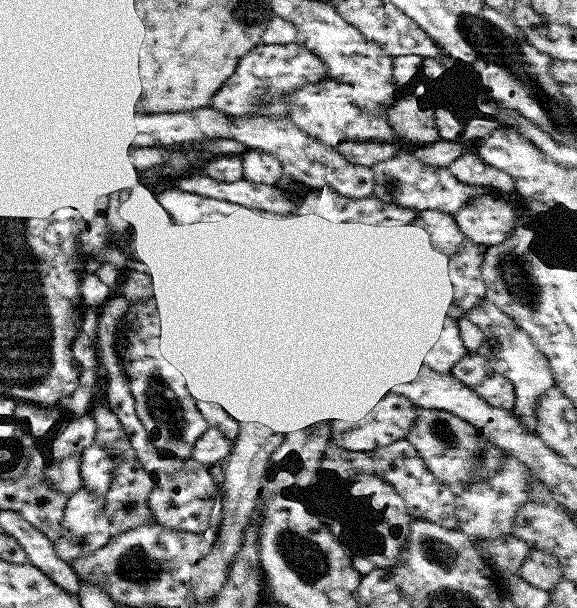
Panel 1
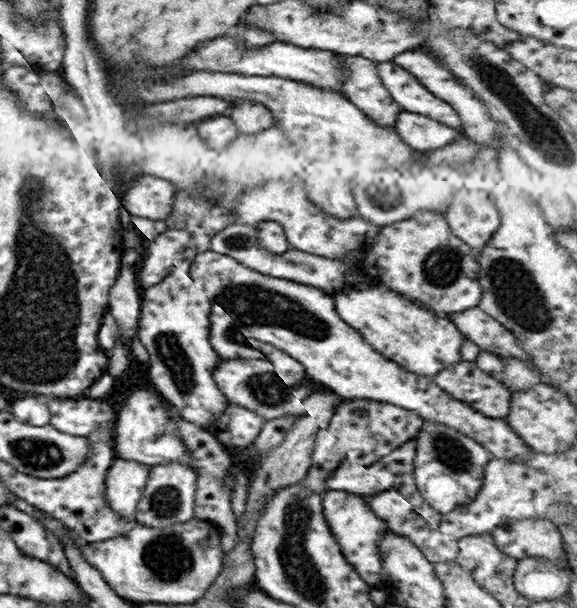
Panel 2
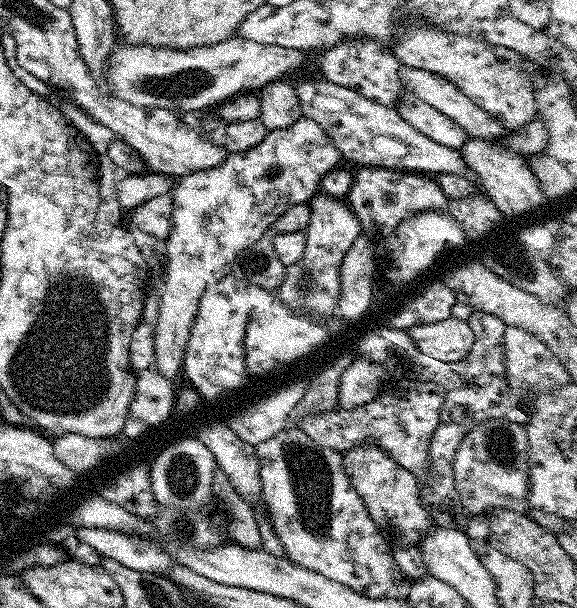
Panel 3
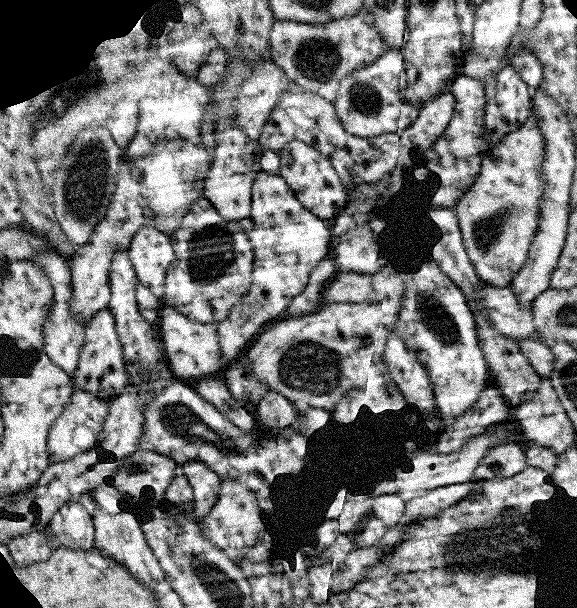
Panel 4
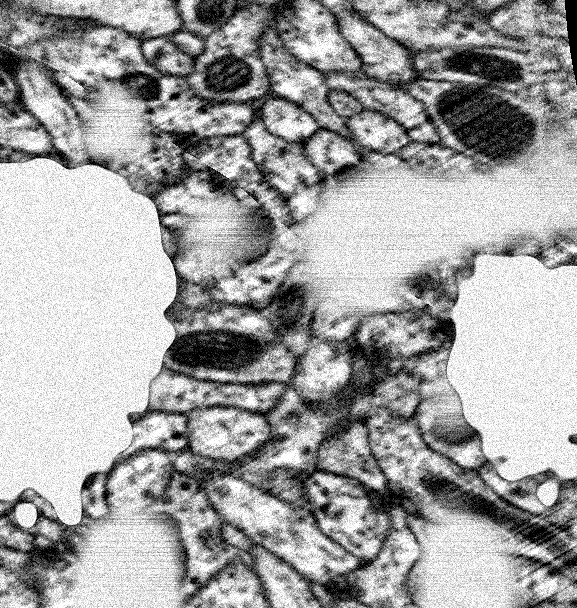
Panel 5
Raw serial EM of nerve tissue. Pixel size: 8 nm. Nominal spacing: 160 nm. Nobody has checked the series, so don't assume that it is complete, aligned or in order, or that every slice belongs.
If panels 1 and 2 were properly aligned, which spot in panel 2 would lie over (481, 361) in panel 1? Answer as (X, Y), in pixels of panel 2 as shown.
(474, 374)

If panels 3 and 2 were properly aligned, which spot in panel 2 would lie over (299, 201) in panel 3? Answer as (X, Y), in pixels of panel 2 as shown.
(293, 186)

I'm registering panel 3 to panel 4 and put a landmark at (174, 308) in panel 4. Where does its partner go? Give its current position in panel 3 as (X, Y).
(421, 200)

